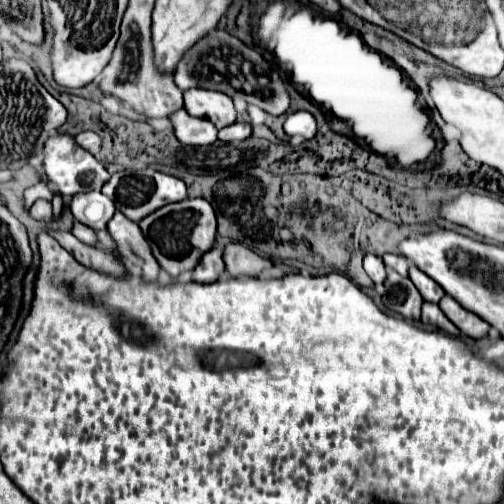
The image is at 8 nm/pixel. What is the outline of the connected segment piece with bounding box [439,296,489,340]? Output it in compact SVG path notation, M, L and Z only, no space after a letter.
M443 296L439 300L439 308L443 308L443 314L461 330L461 334L477 340L487 336L489 324L485 320L481 320L479 316L475 316L473 312L465 310L457 300L453 300L451 296Z

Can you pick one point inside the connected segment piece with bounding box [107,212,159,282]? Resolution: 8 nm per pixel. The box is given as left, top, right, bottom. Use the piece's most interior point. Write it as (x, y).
(133, 247)

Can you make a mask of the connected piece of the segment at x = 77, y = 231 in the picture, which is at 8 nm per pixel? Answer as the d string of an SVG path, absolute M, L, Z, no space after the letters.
M73 222L71 234L73 234L75 238L79 238L81 242L85 242L85 244L91 244L91 246L95 246L95 232L93 232L93 230L89 230L87 226L83 226L81 222Z

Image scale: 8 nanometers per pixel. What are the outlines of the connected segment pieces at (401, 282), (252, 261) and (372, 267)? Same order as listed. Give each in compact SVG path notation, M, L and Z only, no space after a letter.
M387 270L387 280L385 280L385 296L383 296L383 304L391 310L401 314L407 320L419 320L421 316L421 304L423 298L419 294L419 290L415 288L415 284L409 278L399 276L397 272Z
M227 244L223 258L225 258L227 272L231 276L257 276L265 268L273 266L271 260L267 260L267 258L251 252L243 244Z
M367 254L367 256L363 258L363 268L365 268L365 272L367 272L371 278L375 278L375 276L379 276L379 272L383 274L383 260L377 258L377 256L373 256L373 254Z

